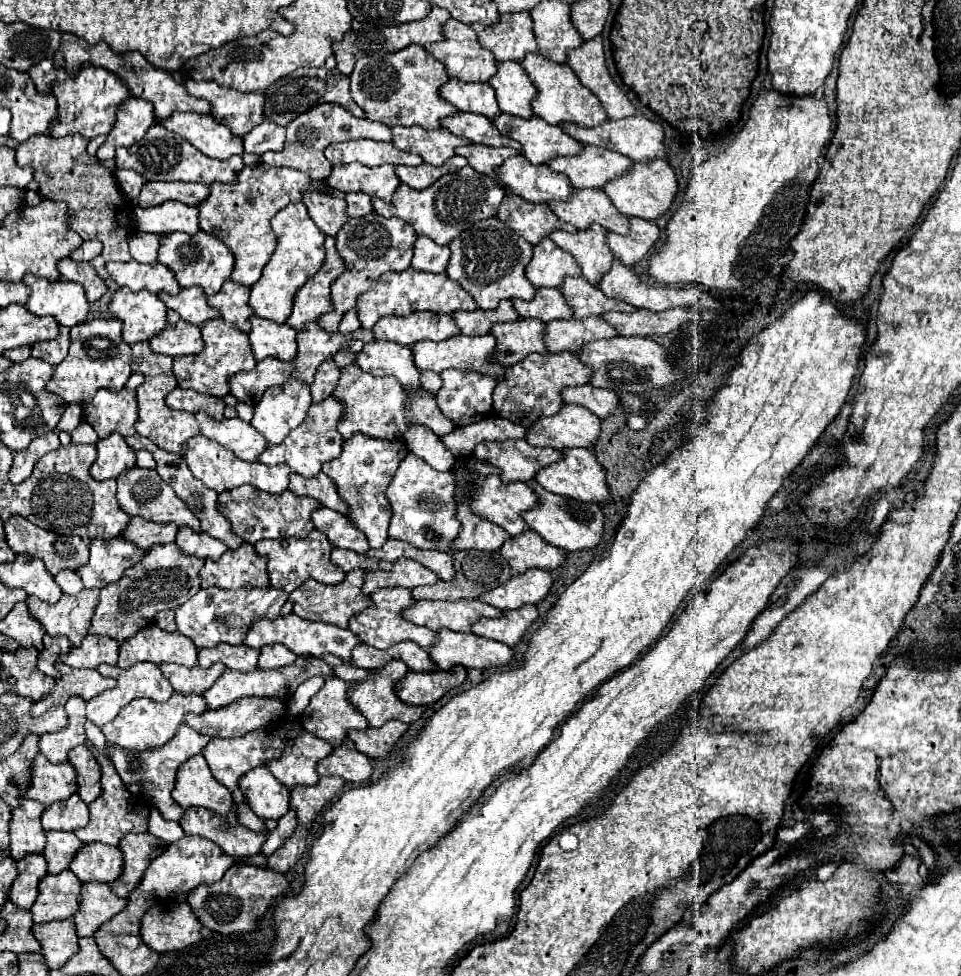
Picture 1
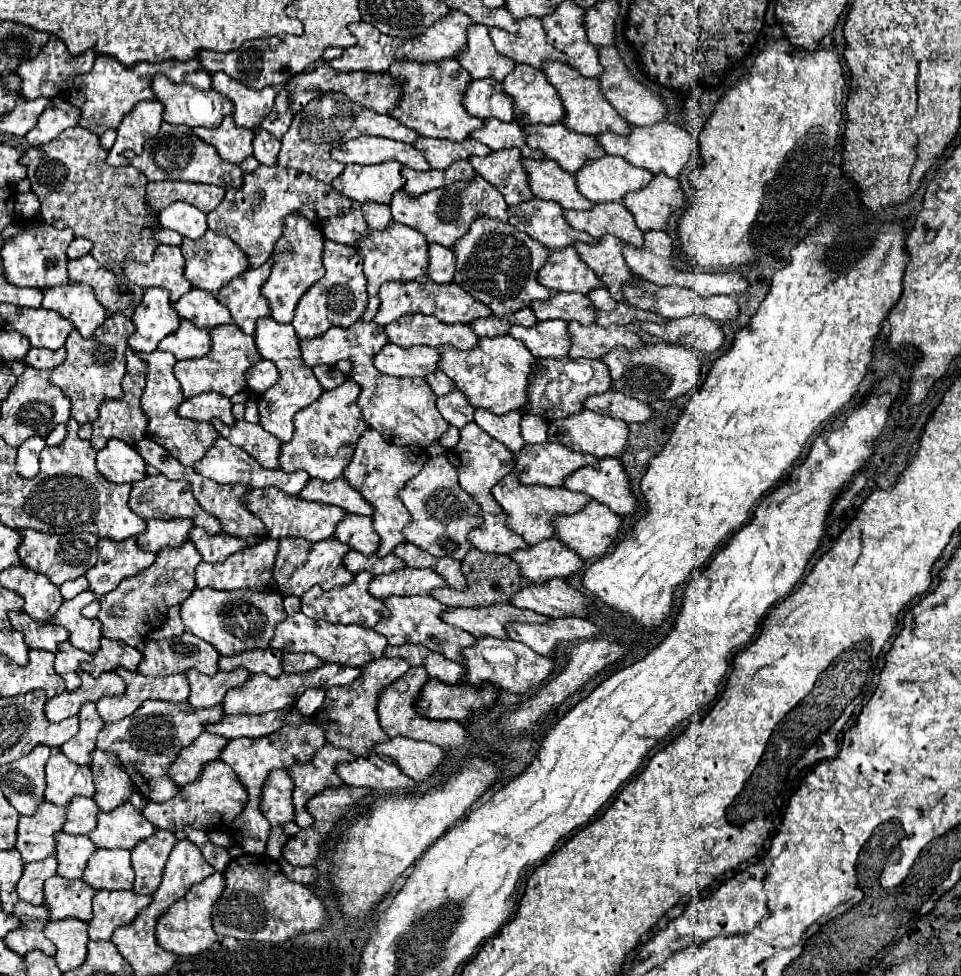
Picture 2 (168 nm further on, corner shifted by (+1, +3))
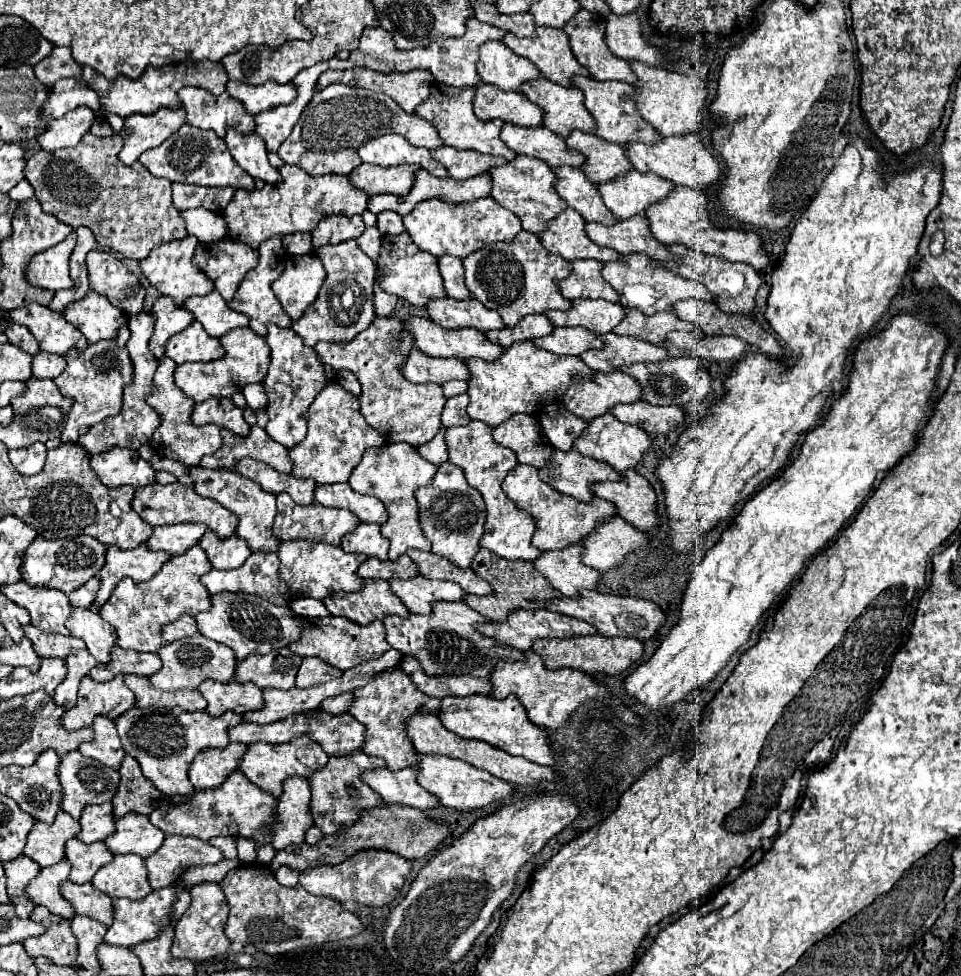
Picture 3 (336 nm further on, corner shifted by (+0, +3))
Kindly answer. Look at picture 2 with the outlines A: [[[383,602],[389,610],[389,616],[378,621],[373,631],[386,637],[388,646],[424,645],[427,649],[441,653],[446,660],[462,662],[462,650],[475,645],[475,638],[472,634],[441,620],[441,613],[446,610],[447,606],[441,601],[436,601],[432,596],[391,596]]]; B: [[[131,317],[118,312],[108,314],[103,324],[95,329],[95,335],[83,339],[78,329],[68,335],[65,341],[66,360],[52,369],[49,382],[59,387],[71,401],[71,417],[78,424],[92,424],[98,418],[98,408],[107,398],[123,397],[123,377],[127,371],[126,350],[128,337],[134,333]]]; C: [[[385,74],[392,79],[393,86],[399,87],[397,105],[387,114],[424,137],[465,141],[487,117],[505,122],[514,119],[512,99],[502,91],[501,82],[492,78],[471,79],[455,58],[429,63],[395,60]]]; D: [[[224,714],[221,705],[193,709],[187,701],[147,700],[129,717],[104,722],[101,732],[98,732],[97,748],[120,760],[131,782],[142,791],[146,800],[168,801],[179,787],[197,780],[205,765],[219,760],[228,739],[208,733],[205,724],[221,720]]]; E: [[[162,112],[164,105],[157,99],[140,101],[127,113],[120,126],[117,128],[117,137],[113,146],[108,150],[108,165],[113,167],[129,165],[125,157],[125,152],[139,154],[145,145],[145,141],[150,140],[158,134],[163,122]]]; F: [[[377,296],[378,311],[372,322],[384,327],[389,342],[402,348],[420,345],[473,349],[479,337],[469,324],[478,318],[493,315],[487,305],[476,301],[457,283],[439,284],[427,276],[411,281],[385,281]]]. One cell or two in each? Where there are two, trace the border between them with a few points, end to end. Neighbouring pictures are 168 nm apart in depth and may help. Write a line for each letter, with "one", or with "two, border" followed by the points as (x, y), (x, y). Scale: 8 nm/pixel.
A: one
B: one
C: two, border (473, 80), (463, 90), (461, 104), (470, 114), (482, 119)
D: two, border (204, 729), (177, 754), (166, 770), (166, 775), (179, 786)
E: one
F: two, border (468, 324), (446, 323), (430, 314), (413, 312), (402, 314), (384, 327)

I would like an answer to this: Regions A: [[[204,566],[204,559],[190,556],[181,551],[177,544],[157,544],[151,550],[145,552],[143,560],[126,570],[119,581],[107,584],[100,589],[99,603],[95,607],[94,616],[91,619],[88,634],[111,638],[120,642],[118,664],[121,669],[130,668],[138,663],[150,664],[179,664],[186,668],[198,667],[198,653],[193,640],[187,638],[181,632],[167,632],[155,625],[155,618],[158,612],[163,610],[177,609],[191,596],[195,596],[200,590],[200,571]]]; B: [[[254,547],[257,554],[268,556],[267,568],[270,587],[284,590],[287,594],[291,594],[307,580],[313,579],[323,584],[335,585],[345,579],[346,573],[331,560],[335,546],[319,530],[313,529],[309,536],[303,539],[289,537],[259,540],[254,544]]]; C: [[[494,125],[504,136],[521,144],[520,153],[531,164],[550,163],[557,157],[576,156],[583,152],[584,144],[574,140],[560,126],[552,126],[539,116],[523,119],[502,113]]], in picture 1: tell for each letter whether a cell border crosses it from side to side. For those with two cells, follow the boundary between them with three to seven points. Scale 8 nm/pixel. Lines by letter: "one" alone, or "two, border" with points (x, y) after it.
A: two, border (154, 623), (142, 627), (121, 644)
B: one
C: one

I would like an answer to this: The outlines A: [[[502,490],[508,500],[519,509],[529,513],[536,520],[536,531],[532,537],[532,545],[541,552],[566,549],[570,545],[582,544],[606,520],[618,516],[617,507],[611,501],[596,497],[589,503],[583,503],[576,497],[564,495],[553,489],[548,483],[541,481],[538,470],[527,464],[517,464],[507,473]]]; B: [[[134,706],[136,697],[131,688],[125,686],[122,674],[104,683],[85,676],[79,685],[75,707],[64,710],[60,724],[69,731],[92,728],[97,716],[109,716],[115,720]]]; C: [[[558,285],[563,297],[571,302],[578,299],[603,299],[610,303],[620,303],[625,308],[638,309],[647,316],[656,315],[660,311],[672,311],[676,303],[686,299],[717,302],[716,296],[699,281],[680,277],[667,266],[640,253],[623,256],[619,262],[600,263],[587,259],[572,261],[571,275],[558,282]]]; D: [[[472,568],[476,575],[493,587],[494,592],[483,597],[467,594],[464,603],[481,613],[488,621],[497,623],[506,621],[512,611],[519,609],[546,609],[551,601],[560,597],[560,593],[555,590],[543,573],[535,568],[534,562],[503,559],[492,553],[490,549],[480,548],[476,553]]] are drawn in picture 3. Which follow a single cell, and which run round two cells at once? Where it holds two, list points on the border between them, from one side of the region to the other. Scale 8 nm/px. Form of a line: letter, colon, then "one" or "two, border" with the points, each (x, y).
A: one
B: one
C: two, border (604, 263), (601, 274), (617, 293), (619, 302)
D: one

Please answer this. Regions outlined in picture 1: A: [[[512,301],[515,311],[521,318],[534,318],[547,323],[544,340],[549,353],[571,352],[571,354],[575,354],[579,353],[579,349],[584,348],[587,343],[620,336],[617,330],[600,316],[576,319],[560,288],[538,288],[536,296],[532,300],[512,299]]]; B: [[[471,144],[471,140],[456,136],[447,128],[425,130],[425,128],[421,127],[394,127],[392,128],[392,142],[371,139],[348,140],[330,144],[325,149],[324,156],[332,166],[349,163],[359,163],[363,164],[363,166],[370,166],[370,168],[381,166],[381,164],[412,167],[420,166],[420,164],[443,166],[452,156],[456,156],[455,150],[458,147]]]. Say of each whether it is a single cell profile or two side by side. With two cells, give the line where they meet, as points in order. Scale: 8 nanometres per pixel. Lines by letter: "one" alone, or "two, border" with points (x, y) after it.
A: two, border (574, 317), (569, 319), (553, 319), (547, 323)
B: two, border (391, 143), (394, 143), (404, 151), (411, 151), (417, 154), (424, 163)

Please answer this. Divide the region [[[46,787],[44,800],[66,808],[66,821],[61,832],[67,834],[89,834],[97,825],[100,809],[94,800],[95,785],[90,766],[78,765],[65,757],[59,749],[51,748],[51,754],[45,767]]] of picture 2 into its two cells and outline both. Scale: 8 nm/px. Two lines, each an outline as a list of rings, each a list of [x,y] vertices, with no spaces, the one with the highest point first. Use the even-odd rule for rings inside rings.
[[[51,748],[45,767],[44,800],[66,808],[73,797],[94,796],[95,785],[90,766],[78,765],[65,757],[59,749]]]
[[[76,796],[66,807],[66,821],[61,832],[67,834],[89,834],[97,825],[100,809],[94,800]]]

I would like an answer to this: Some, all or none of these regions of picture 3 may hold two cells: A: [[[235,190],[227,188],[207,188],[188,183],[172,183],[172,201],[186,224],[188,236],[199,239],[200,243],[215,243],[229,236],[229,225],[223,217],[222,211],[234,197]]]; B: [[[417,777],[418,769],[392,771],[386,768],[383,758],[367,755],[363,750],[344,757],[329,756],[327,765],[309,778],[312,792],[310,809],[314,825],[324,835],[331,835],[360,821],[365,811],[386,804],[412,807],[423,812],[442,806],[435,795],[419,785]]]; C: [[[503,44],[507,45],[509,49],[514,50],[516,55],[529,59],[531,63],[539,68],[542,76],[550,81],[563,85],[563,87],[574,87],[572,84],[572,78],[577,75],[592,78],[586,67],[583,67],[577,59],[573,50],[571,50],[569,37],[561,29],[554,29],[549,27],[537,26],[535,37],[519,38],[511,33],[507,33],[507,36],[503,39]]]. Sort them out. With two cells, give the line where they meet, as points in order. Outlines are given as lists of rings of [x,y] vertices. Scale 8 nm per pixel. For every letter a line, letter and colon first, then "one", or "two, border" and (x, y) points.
A: two, border (181, 212), (187, 208), (202, 207), (221, 214)
B: two, border (385, 768), (371, 769), (366, 771), (361, 777), (386, 803)
C: one

